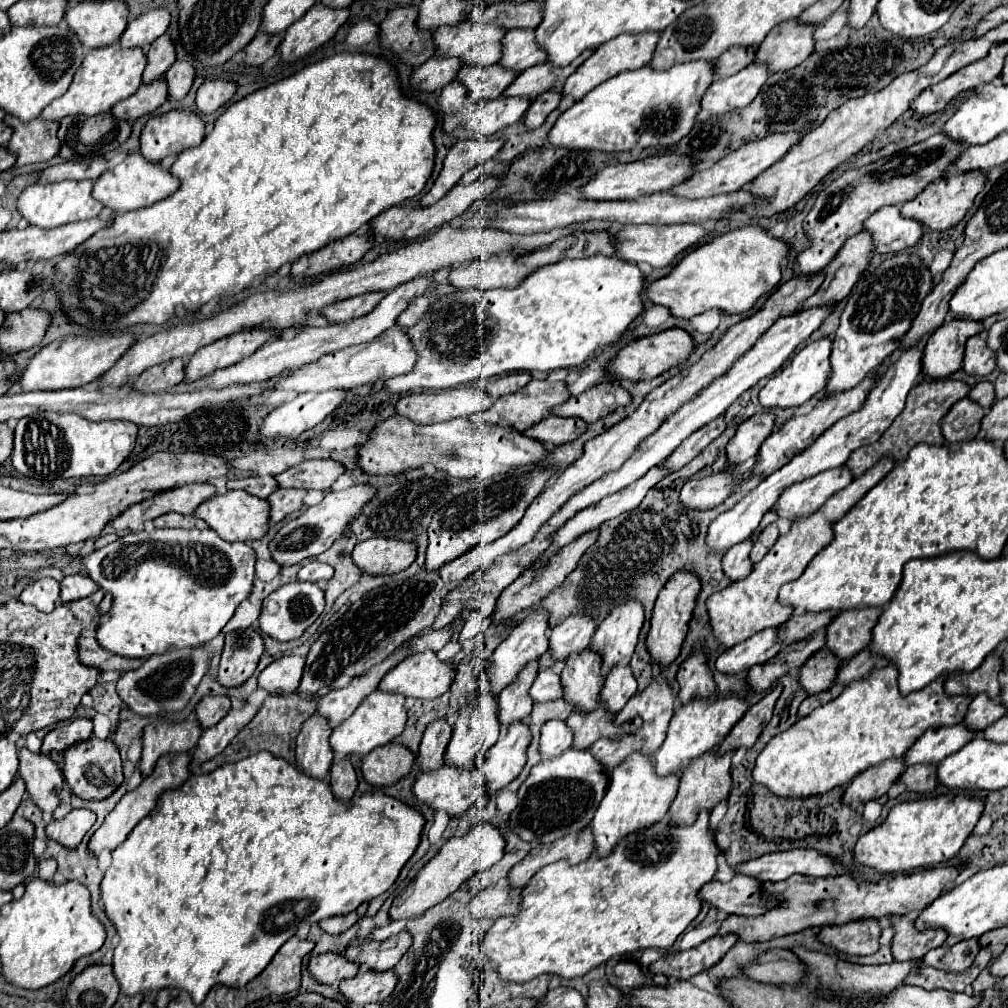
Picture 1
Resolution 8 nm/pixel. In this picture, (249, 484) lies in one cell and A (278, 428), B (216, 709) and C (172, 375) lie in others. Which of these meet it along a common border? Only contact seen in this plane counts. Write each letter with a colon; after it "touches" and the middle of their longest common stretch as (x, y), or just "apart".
A: apart
B: apart
C: apart

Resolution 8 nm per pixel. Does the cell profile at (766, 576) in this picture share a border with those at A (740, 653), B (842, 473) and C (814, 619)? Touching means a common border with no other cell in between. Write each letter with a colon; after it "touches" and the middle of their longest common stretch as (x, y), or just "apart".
A: touches (751, 636)
B: touches (824, 501)
C: touches (788, 618)

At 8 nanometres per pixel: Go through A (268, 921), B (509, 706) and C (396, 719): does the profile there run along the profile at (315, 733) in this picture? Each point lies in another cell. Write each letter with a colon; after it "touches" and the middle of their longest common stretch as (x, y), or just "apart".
A: touches (309, 774)
B: apart
C: touches (329, 741)

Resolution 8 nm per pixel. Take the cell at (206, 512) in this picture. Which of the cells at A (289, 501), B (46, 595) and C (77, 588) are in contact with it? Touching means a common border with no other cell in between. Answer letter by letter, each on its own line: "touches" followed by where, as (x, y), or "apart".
A: touches (268, 513)
B: apart
C: apart

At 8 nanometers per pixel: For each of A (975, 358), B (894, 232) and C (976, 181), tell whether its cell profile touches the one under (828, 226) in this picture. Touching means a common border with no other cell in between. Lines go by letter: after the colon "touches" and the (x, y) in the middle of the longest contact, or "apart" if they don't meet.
A: apart
B: touches (876, 211)
C: touches (921, 190)

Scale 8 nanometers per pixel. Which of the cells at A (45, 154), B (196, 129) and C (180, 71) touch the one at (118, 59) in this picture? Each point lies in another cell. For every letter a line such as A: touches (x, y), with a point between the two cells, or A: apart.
A: touches (49, 119)
B: apart
C: apart

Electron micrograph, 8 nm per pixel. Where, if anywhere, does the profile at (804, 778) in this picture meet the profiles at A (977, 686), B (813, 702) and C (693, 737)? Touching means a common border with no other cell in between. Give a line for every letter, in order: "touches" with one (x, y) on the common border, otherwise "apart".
A: touches (953, 694)
B: touches (813, 710)
C: apart

